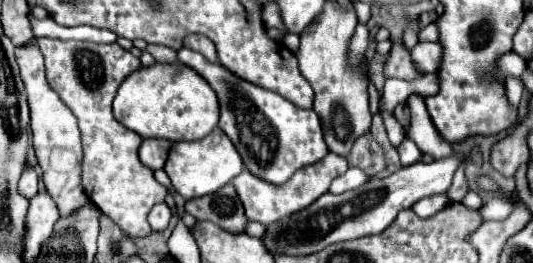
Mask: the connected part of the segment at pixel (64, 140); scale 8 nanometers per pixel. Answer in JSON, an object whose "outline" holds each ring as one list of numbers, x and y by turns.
{"outline":[[28,41,26,45,16,47,16,61,20,65,20,75,28,93,32,141,34,141,38,163,42,167,42,179,44,179,46,191,54,199,60,211,60,217,70,217,72,213,80,211,88,203,88,197,80,185,80,157,83,157,83,151,80,147,80,131,78,131,76,117,46,83,44,69,42,69,42,53,36,41]]}

